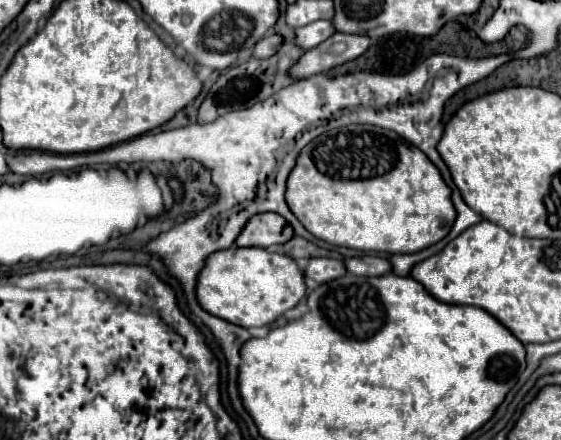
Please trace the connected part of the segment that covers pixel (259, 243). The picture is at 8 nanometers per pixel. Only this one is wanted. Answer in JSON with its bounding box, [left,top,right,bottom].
[236,213,294,247]

